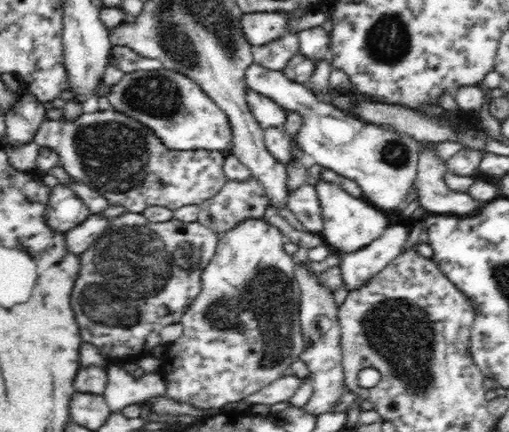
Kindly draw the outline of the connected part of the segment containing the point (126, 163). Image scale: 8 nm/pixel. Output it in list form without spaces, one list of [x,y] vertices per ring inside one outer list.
[[[103,111],[83,113],[75,116],[73,123],[63,121],[42,121],[36,129],[33,141],[42,147],[55,150],[60,165],[73,181],[81,182],[102,195],[108,205],[122,205],[126,212],[143,213],[147,207],[158,205],[171,211],[183,205],[199,205],[213,195],[217,195],[228,177],[223,171],[225,156],[222,152],[211,150],[175,150],[169,148],[154,131],[141,124],[123,111]]]

